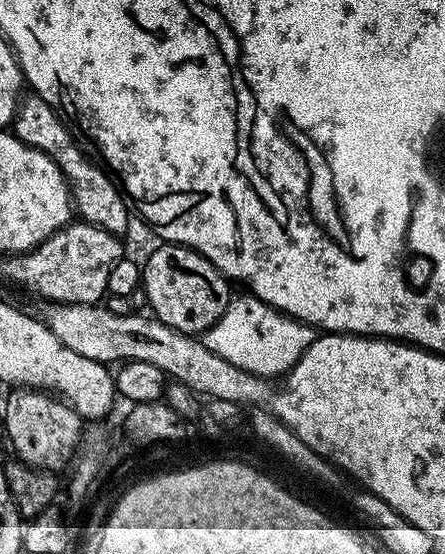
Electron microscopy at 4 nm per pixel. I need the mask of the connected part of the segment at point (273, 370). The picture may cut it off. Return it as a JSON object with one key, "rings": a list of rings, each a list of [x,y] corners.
{"rings":[[[236,295],[228,302],[225,314],[221,314],[221,318],[208,332],[202,333],[203,344],[213,350],[213,354],[225,358],[225,362],[251,372],[254,376],[282,377],[291,371],[291,367],[305,354],[307,347],[317,339],[316,329],[270,308],[256,296],[243,295]]]}

